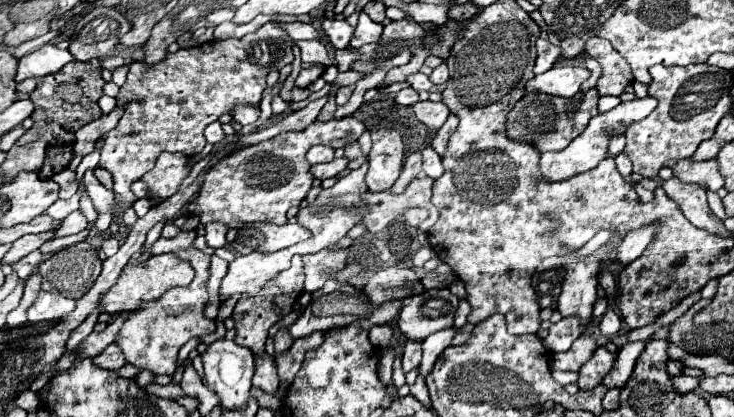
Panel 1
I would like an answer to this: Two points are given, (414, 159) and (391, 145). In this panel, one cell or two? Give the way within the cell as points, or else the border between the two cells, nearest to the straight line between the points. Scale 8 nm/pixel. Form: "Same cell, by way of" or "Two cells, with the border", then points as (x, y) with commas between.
Two cells, with the border (390, 190), (401, 175), (404, 157), (408, 152)

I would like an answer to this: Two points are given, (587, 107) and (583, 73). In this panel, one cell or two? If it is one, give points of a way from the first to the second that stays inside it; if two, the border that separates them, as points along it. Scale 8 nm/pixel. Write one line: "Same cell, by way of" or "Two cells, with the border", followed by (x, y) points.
Two cells, with the border (527, 94), (535, 91), (544, 95), (552, 95), (552, 97), (560, 96), (569, 99), (576, 96), (578, 91), (580, 91)

